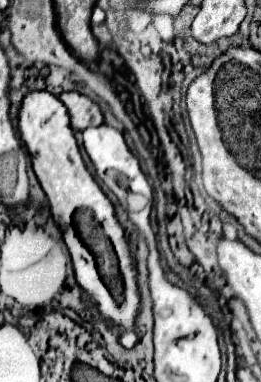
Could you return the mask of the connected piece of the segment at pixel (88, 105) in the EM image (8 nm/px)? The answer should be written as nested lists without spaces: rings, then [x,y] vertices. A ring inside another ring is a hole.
[[[70,91],[70,93],[62,93],[60,101],[68,109],[72,129],[84,131],[92,123],[94,125],[102,125],[102,111],[100,111],[100,107],[92,99],[88,99],[86,95]]]

